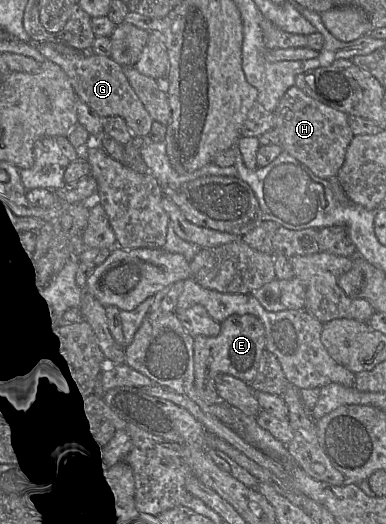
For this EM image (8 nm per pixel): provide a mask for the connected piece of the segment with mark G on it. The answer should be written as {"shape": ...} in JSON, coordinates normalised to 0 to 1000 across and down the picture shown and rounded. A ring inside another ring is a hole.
{"shape":[[[142,82],[91,86],[119,115],[148,122],[168,137],[199,185],[259,223],[313,221],[345,260],[378,261],[386,258],[396,225],[334,158],[316,124],[298,118],[285,107],[251,105],[236,99],[161,103],[142,94]]]}

